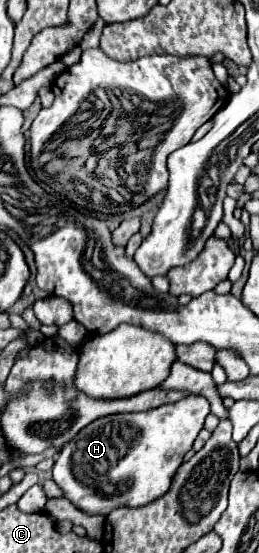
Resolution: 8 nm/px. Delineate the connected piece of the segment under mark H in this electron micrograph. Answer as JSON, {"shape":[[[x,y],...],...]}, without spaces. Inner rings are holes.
{"shape":[[[188,395],[178,403],[162,405],[140,413],[116,413],[100,417],[84,427],[76,439],[72,439],[58,455],[52,473],[64,497],[74,503],[80,511],[90,515],[108,515],[116,507],[146,507],[160,499],[172,483],[176,469],[182,465],[182,457],[192,449],[198,433],[204,427],[204,419],[210,413],[210,403],[202,395]]]}

